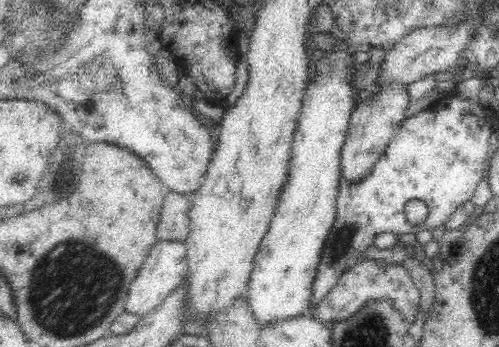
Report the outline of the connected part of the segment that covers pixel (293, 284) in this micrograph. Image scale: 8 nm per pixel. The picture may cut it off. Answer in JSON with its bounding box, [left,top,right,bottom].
[248,43,356,326]

